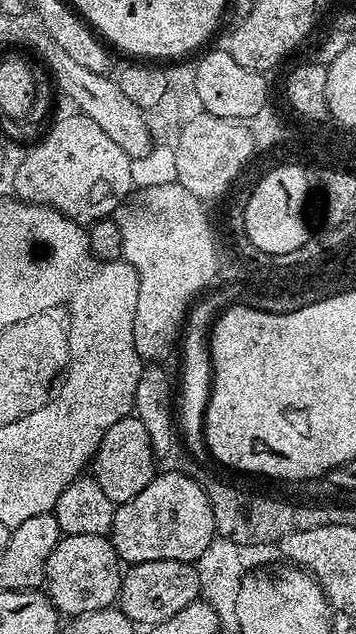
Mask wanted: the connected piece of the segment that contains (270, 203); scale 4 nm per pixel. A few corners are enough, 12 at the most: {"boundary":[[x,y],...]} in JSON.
{"boundary":[[285,162],[255,183],[246,208],[252,246],[304,246],[307,180]]}

